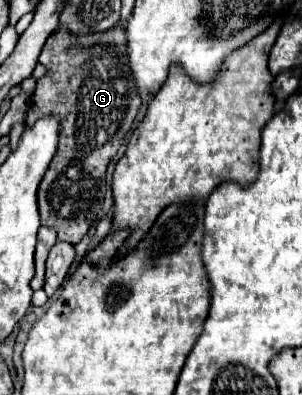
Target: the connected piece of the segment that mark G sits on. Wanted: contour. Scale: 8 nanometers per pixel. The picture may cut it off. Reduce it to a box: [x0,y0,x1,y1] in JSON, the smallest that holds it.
[26,24,142,244]

